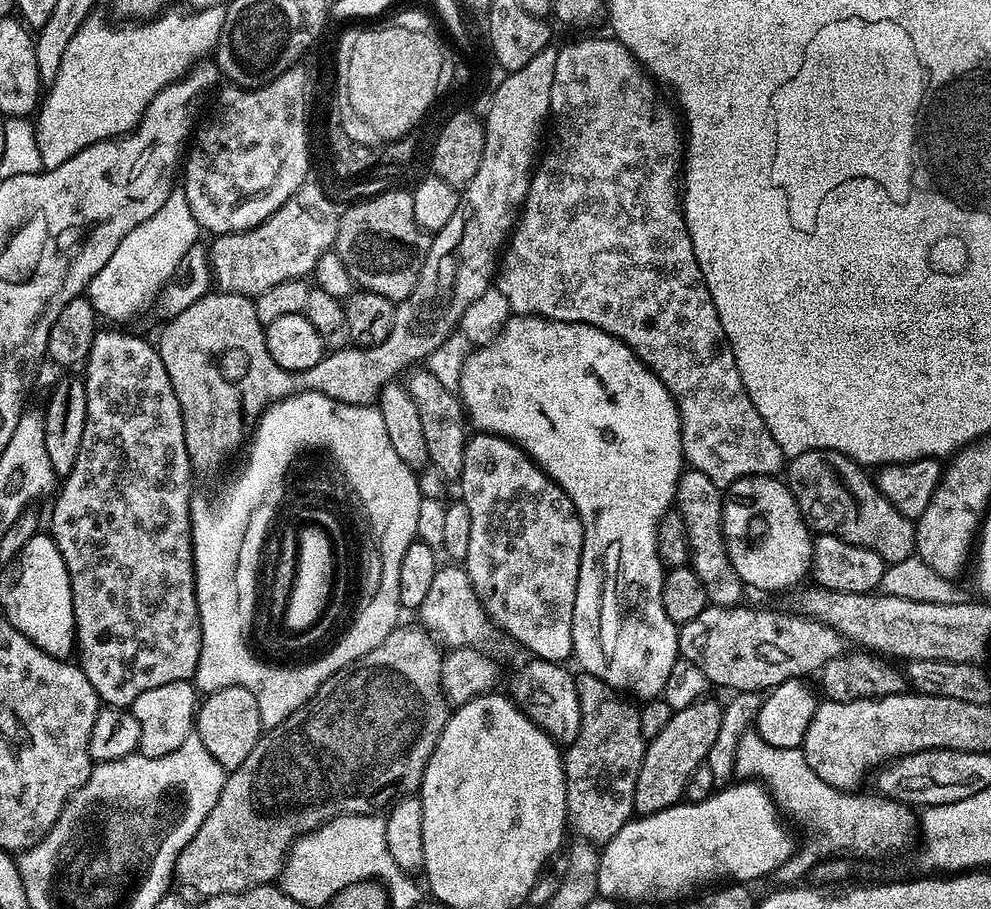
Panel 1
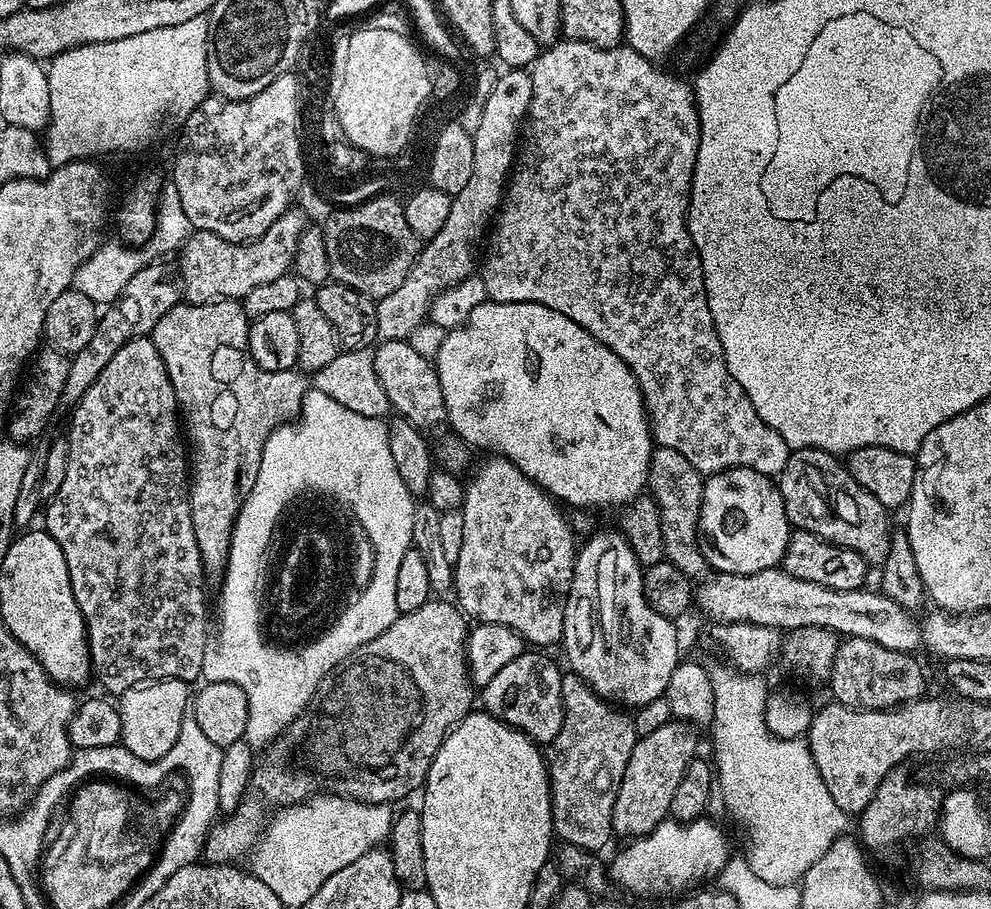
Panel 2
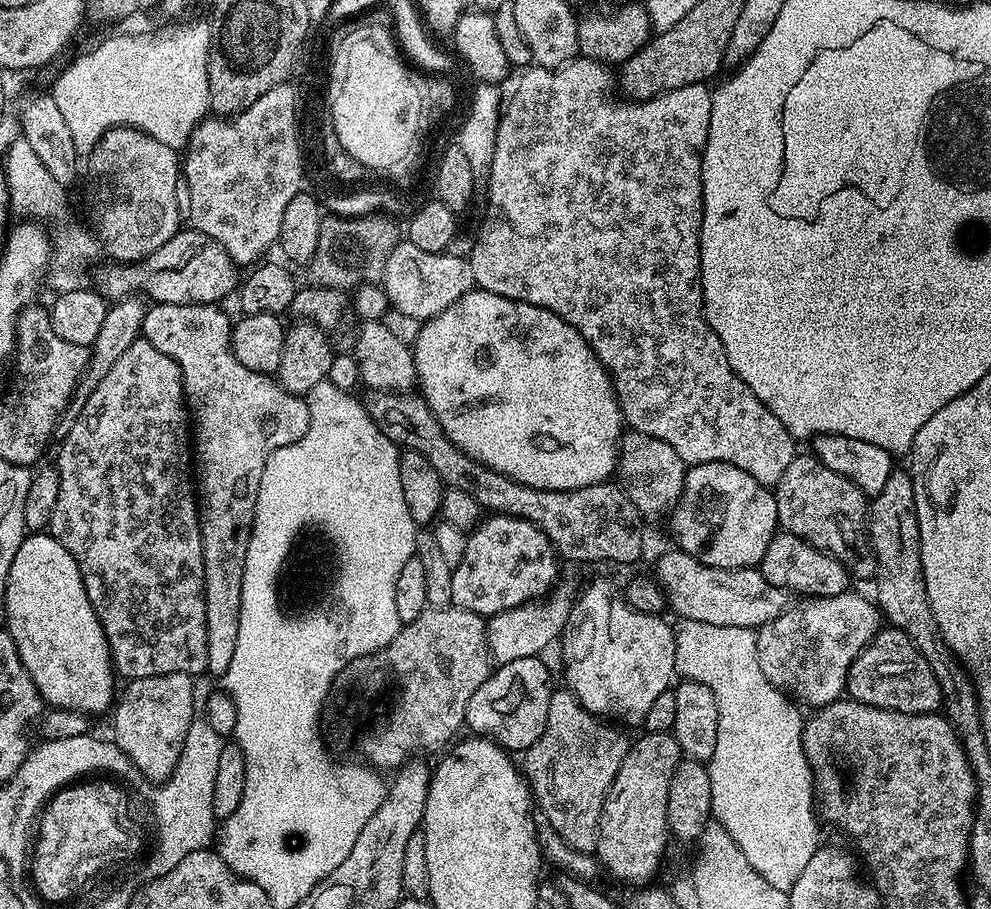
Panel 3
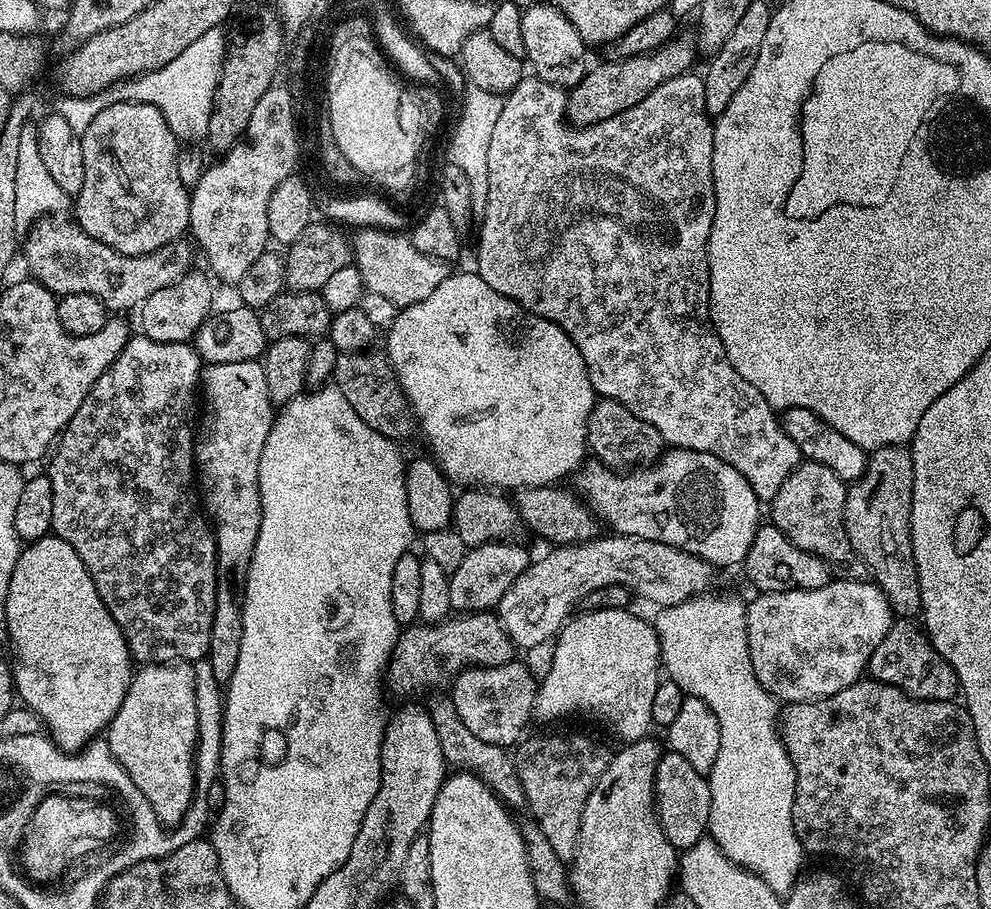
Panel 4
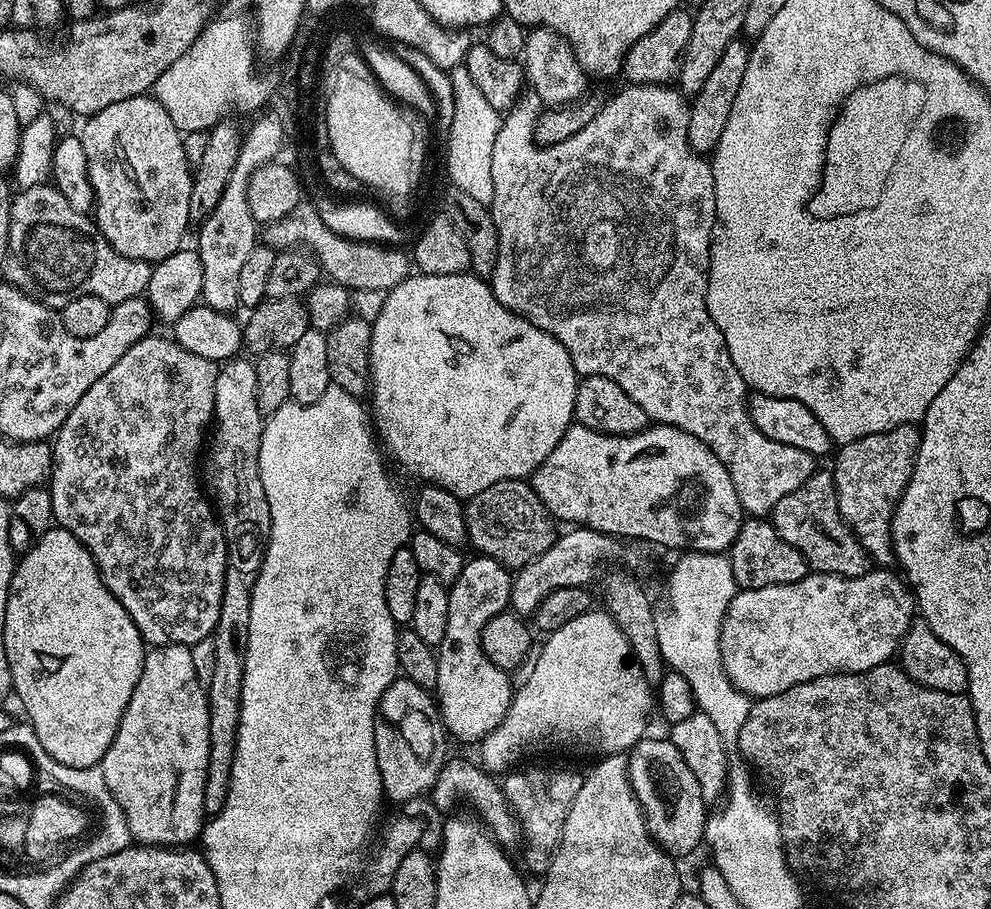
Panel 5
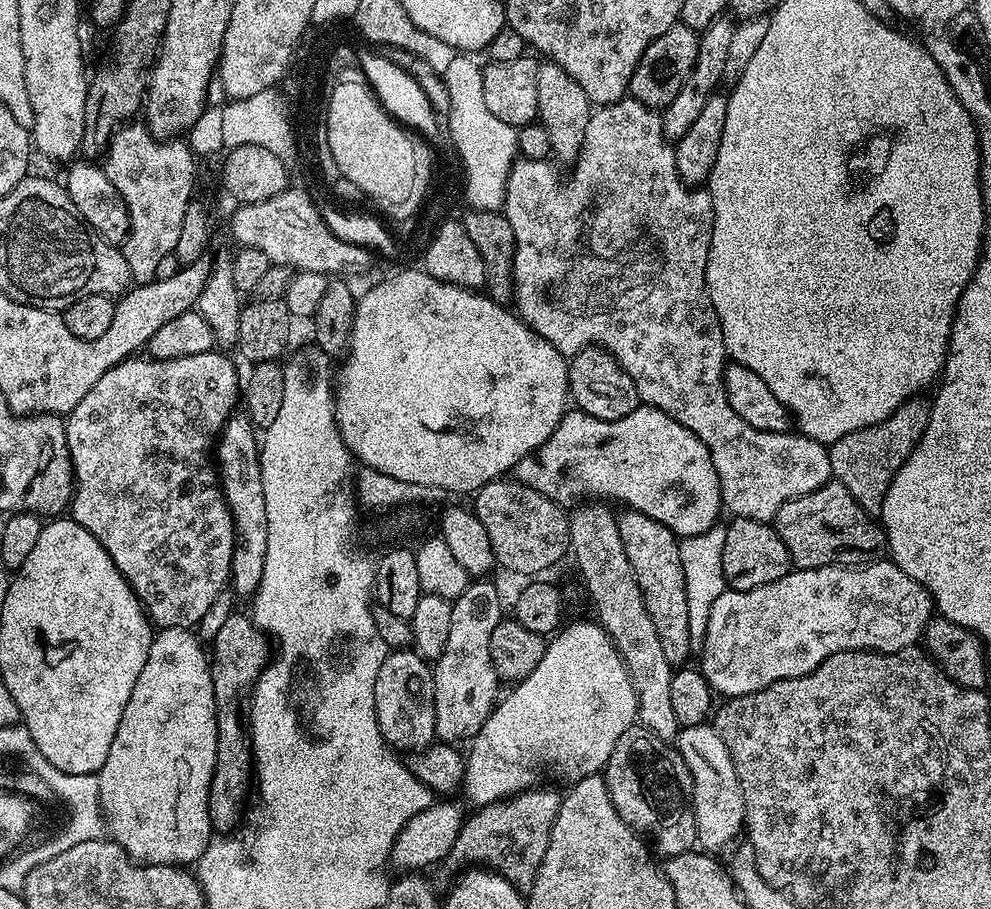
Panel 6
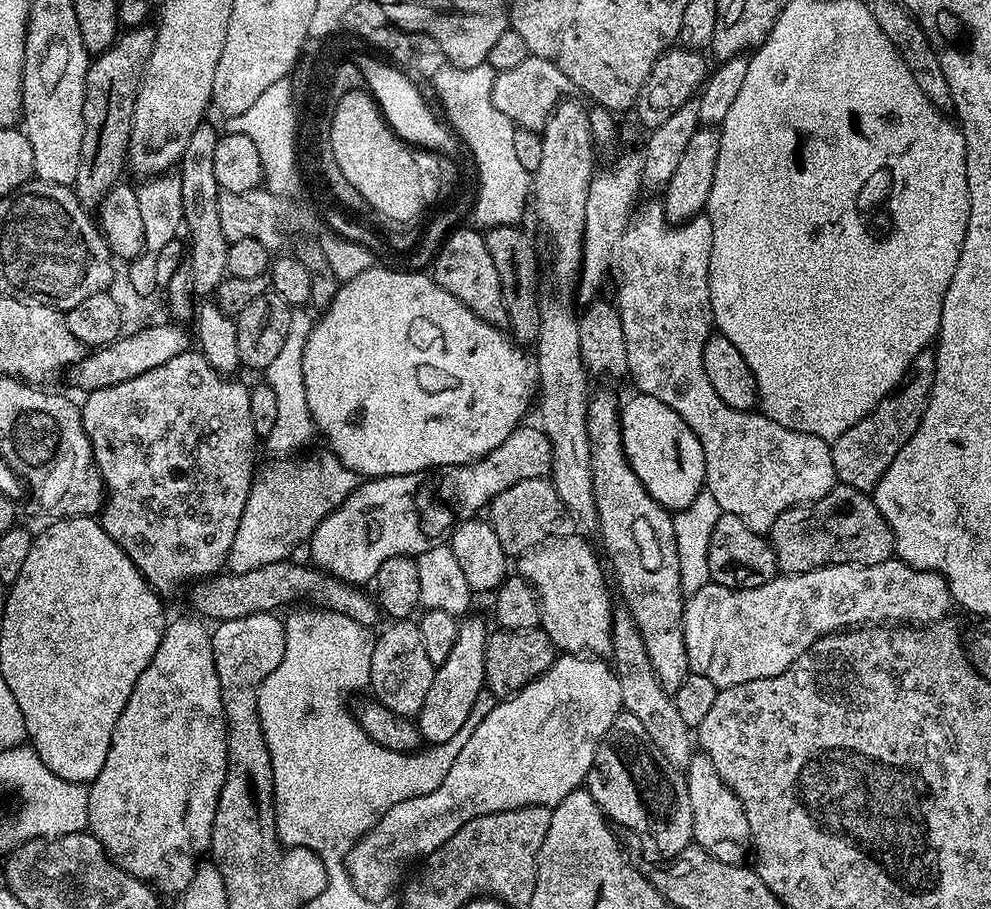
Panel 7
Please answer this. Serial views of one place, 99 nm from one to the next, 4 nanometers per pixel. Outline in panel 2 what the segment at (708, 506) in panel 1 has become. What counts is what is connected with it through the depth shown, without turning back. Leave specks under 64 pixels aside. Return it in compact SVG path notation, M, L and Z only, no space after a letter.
M657 447L653 451L646 488L653 502L660 508L664 554L666 560L692 582L707 577L710 572L706 558L700 552L700 540L696 537L704 482L705 477L694 466L690 466L690 462L686 462L678 450Z

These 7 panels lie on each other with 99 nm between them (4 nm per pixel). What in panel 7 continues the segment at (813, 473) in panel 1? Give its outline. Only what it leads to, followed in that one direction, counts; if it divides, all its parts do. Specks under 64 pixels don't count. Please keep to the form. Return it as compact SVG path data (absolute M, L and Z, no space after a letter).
M837 483L813 504L800 504L778 514L770 533L770 543L776 555L777 569L784 574L812 572L815 568L825 568L827 564L877 564L893 559L896 550L894 534L878 510L875 499L867 492L860 492L842 483Z

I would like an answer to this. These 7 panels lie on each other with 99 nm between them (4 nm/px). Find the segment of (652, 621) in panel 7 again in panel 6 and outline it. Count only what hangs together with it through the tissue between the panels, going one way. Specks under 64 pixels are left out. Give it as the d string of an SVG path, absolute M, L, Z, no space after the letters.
M631 510L619 513L616 525L622 534L626 558L630 558L638 590L642 592L642 602L646 604L646 611L649 612L654 622L654 630L662 642L666 662L674 666L687 665L688 654L694 642L690 638L690 610L686 606L686 582L682 574L678 537L666 526L654 522L654 518Z

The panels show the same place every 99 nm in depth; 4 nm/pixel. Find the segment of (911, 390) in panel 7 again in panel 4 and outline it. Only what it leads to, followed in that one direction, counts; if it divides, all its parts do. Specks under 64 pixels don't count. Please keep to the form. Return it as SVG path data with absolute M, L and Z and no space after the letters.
M883 444L868 456L868 464L859 480L847 485L844 503L844 525L850 538L850 546L857 557L869 568L871 579L888 595L893 613L912 618L920 611L920 587L916 581L916 567L912 557L912 538L908 535L908 519L912 513L912 487L914 486L914 462L911 447L903 444Z

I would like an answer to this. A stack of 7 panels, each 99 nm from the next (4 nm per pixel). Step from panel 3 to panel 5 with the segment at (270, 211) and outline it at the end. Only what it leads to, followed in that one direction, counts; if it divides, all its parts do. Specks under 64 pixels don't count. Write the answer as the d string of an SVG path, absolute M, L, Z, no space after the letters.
M270 118L261 120L260 124L251 125L243 137L240 145L240 157L234 166L229 184L214 207L212 213L199 225L200 245L198 251L202 258L202 290L200 295L207 307L219 312L235 313L241 307L238 298L238 277L242 271L246 258L250 258L250 250L254 250L258 243L256 229L258 223L250 212L248 198L248 183L251 176L263 164L275 161L274 155L269 151L277 134L277 120Z

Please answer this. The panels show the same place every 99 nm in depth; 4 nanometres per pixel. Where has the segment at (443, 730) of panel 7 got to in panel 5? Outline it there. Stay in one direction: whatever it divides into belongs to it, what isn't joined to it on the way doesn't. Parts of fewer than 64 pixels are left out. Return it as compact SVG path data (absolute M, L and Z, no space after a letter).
M479 554L473 555L473 557L473 560L472 557L465 559L462 574L458 574L458 578L448 589L450 614L446 617L444 640L438 646L436 657L438 678L434 696L448 736L452 738L457 736L460 740L480 742L500 725L502 718L506 718L506 714L512 705L514 683L512 684L511 678L508 677L511 675L505 669L499 668L494 662L490 662L490 658L486 658L486 654L480 648L480 635L486 626L486 622L490 622L490 618L494 618L509 607L514 576L494 557Z

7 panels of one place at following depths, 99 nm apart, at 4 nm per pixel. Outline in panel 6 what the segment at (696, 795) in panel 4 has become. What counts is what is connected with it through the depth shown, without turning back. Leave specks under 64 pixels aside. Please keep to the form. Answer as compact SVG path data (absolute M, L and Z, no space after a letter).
M643 726L627 728L618 738L602 775L622 822L639 832L657 853L661 852L661 857L677 856L697 843L690 770L669 741L659 740Z

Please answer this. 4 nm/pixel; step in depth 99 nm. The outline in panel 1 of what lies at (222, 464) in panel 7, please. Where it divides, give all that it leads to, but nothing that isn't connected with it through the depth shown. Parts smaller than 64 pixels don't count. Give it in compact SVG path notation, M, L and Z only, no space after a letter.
M97 331L88 351L88 359L82 368L82 379L86 392L86 420L78 446L78 456L74 458L74 466L68 471L67 476L63 477L55 493L57 496L56 501L52 504L50 535L52 541L58 546L66 562L66 570L70 574L78 656L80 652L78 663L83 668L90 686L94 686L97 696L105 705L127 709L136 701L138 694L146 690L154 690L154 686L162 686L166 682L191 681L196 674L202 634L196 605L198 577L192 558L192 501L194 499L192 476L194 477L194 469L186 450L186 438L178 398L174 394L174 386L170 386L166 366L162 366L162 358L155 343L147 344L142 337L131 336L128 332Z

